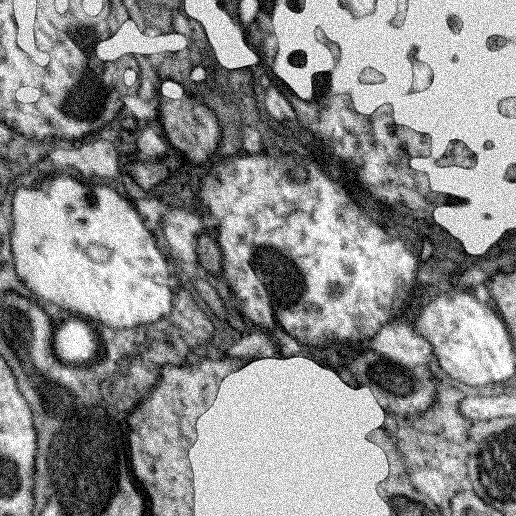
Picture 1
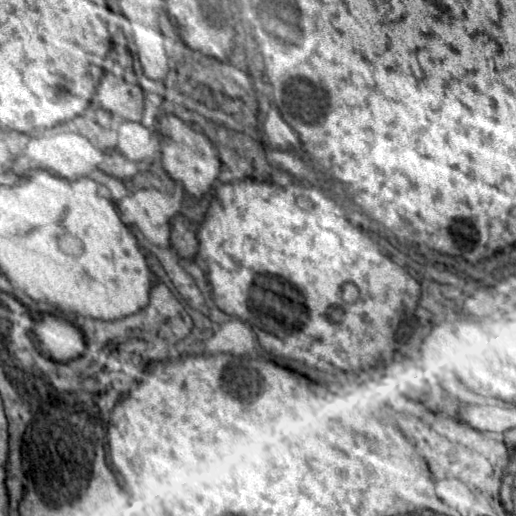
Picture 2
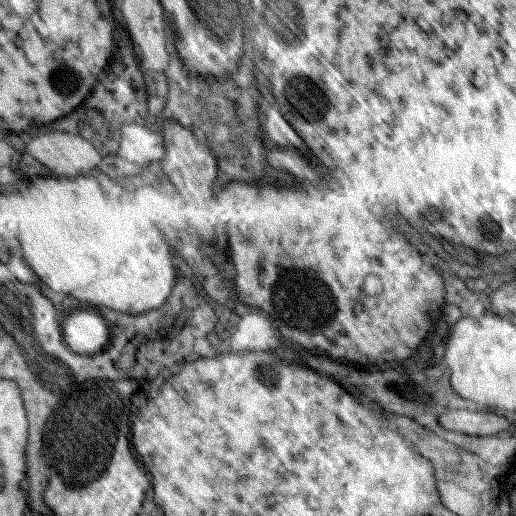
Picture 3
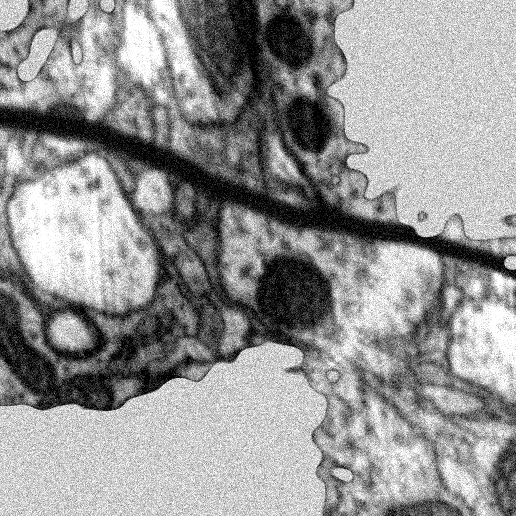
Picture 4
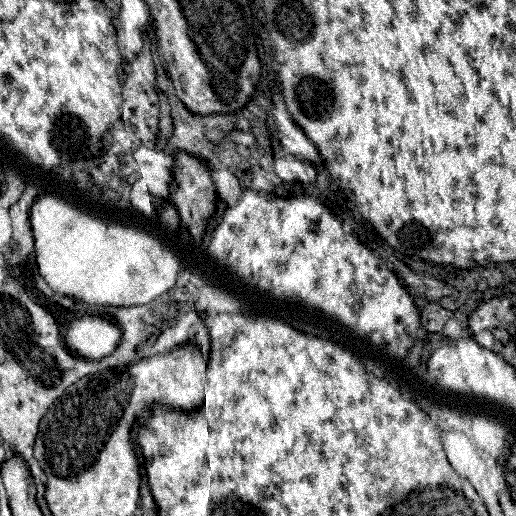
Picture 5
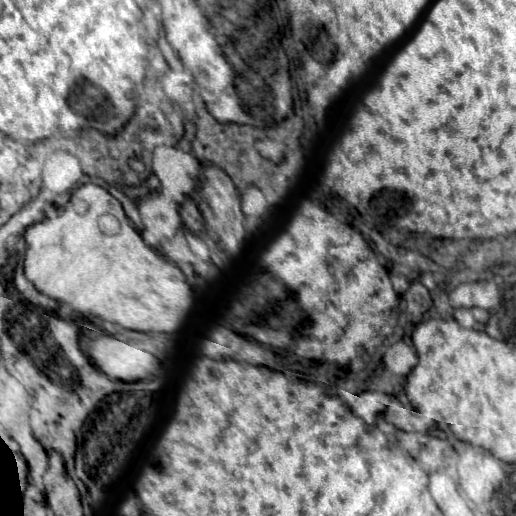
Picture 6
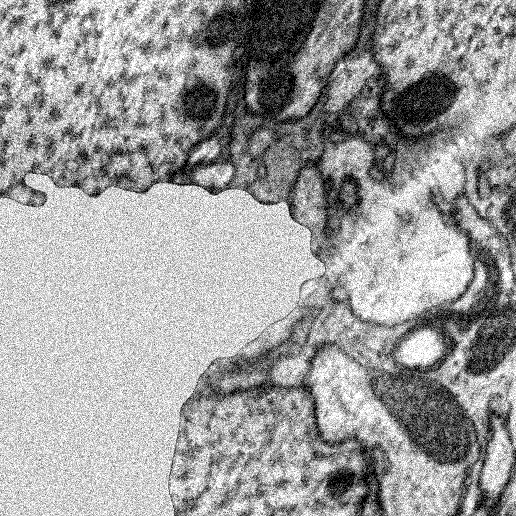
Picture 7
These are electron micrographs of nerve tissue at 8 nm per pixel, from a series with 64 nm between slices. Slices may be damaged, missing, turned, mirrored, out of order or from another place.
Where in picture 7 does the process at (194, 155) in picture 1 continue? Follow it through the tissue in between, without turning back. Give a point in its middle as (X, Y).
(309, 202)

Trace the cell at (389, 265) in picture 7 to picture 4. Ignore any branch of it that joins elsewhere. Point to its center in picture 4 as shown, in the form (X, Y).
(74, 232)

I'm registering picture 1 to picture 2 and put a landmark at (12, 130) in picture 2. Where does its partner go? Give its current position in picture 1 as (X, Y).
(35, 140)

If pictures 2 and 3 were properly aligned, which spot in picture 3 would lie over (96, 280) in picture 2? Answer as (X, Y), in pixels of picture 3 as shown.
(120, 271)

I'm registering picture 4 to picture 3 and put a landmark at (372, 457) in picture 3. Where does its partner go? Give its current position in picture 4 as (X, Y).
(370, 434)

